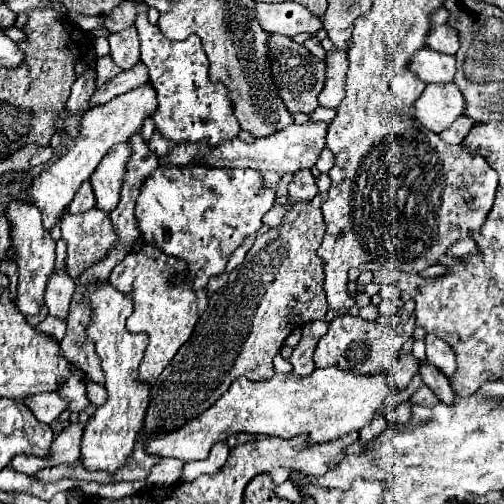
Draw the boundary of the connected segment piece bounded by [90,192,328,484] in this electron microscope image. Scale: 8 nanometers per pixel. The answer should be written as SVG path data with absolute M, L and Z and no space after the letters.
M320 192L308 202L294 202L280 226L256 238L244 262L230 272L228 284L210 294L208 308L200 316L190 340L152 384L144 432L138 436L132 456L114 474L90 472L90 480L102 484L146 480L152 464L160 460L144 454L148 430L162 430L164 426L174 430L200 416L240 376L246 376L252 382L272 378L272 358L282 348L286 336L302 324L324 320L328 312L322 288L324 262L316 254L324 236L324 218L320 210L324 200L326 192Z

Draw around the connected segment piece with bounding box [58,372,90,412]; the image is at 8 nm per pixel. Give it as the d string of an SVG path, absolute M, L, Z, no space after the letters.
M76 372L76 374L70 376L70 382L66 382L64 388L58 390L58 394L70 402L70 410L72 412L80 412L80 410L84 410L90 404L88 398L86 398L84 382L80 382L80 380L82 380L82 376Z

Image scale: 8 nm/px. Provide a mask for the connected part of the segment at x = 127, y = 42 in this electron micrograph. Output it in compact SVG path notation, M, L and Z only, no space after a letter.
M136 26L110 34L108 40L110 40L110 56L122 70L130 70L134 64L140 62L140 40Z

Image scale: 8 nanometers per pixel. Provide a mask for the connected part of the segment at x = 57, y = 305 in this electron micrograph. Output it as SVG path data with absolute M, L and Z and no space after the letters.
M66 270L60 274L54 272L52 278L48 280L48 290L46 290L48 314L66 320L72 294L74 294L74 280L70 278L70 274L66 274Z

